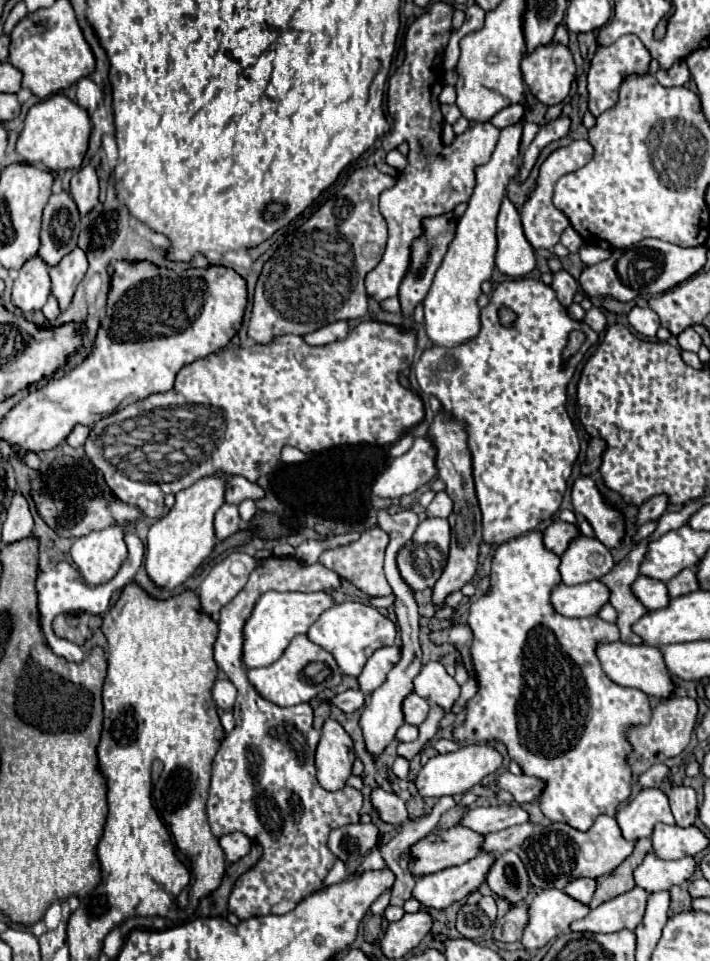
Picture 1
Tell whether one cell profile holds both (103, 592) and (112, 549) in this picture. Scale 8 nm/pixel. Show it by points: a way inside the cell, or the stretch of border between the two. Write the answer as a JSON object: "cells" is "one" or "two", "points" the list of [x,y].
{"cells":"two","points":[[80,572],[84,583],[91,586],[104,584],[111,580],[111,578],[114,578],[128,556],[128,548],[124,541],[124,535],[128,529]]}

